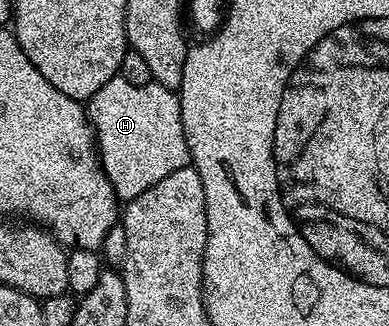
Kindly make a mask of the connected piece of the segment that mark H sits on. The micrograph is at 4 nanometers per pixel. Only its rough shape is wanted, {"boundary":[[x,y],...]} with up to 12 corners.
{"boundary":[[111,78],[87,103],[121,199],[189,165],[177,91]]}

